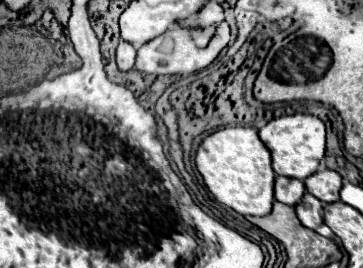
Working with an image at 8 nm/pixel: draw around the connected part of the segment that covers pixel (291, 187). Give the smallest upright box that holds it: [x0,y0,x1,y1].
[274,176,306,206]

